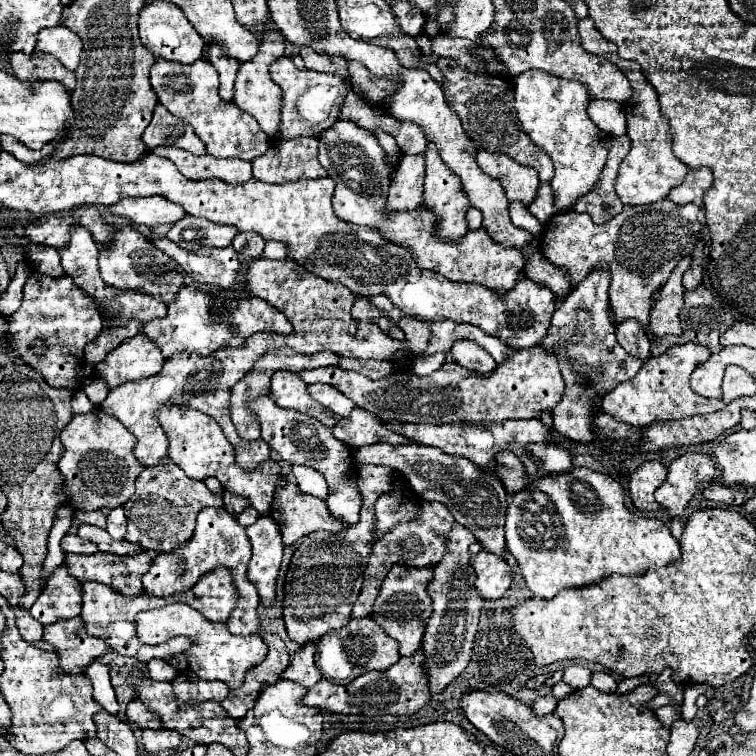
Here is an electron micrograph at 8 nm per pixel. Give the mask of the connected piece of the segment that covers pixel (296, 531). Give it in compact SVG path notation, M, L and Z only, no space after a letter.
M293 482L277 488L271 502L271 518L279 524L285 546L295 544L301 536L315 530L339 532L345 528L343 522L329 516L323 500L309 494L297 494L297 484Z

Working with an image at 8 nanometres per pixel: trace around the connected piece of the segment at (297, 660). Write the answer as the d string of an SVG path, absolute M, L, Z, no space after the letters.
M315 642L299 648L299 650L291 656L291 664L289 664L287 670L281 674L281 678L291 680L291 682L297 682L297 684L301 684L301 686L305 686L305 688L313 688L313 686L321 680L321 672L319 672L319 668L315 666L313 654L315 654Z

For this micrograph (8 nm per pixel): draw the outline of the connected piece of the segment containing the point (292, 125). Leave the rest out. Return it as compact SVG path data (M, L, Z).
M289 56L277 58L271 68L271 80L281 88L283 100L281 100L281 126L279 126L279 138L281 140L293 140L299 136L313 136L319 138L319 134L335 124L335 120L341 118L341 104L345 102L345 96L349 92L347 82L349 78L339 74L321 74L313 70L299 70Z

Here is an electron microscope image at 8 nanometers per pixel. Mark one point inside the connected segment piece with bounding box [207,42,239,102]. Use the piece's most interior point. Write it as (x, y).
(227, 67)

